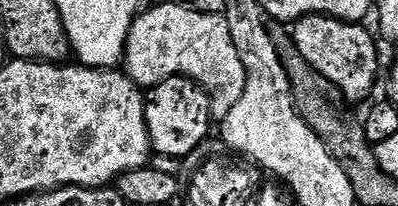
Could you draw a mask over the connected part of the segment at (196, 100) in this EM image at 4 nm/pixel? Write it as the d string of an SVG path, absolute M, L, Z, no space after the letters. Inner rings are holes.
M169 78L160 84L149 87L146 94L146 123L150 148L155 155L163 154L166 158L186 158L210 134L210 122L215 121L214 113L210 107L210 97L206 91L191 78Z

